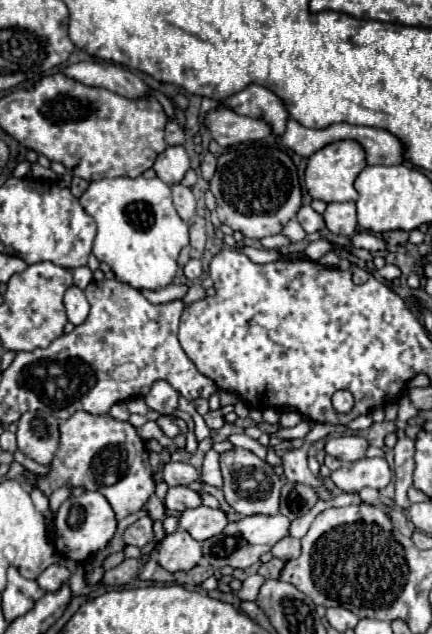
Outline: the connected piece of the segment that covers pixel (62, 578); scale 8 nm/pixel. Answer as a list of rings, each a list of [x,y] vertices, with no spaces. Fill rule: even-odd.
[[[53,563],[37,577],[37,583],[43,591],[57,591],[63,583],[67,583],[67,579],[69,579],[69,571],[63,565]]]

